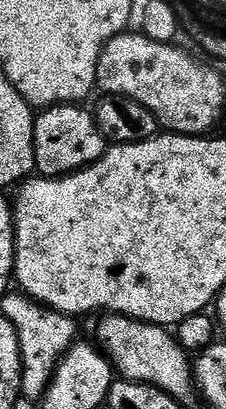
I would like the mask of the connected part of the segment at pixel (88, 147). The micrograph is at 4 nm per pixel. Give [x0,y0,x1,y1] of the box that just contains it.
[33,103,109,176]

